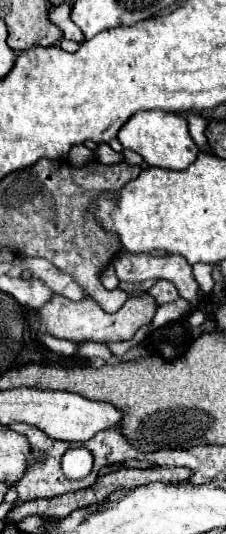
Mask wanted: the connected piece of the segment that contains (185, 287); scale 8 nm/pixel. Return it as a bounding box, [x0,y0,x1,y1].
[114,251,200,301]

